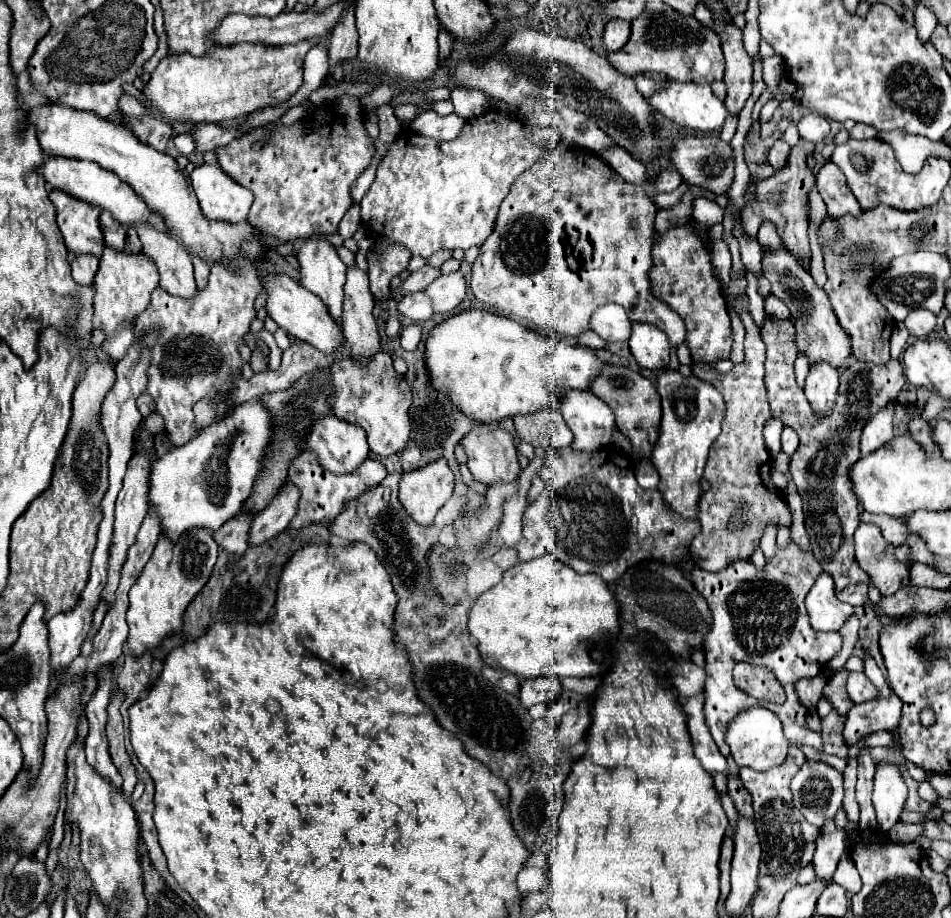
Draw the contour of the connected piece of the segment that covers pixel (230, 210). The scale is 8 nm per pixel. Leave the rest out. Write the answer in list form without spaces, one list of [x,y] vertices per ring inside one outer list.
[[[201,164],[191,172],[189,178],[205,218],[225,222],[247,220],[253,194],[231,180],[219,164]]]

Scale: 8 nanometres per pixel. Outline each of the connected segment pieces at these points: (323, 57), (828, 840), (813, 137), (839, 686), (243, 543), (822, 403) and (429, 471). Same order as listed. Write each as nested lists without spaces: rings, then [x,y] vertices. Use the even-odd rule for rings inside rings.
[[[325,34],[321,38],[321,44],[311,48],[309,54],[305,56],[305,84],[301,86],[301,90],[291,96],[287,100],[289,108],[297,106],[299,102],[303,102],[313,90],[317,90],[319,86],[323,86],[325,76],[327,76],[327,44],[329,44],[329,34]]]
[[[833,820],[825,822],[821,838],[817,842],[817,850],[813,856],[815,866],[815,878],[829,884],[839,858],[847,854],[847,836],[843,830],[837,830]]]
[[[809,112],[805,114],[801,120],[799,120],[799,134],[803,140],[809,140],[809,142],[821,142],[829,136],[829,120],[815,114],[815,112]]]
[[[845,668],[837,670],[835,676],[823,688],[823,698],[827,698],[839,714],[849,712],[853,706],[851,698],[847,696],[847,690],[845,690],[845,678],[847,678],[847,670]]]
[[[241,512],[237,518],[225,522],[225,526],[221,526],[221,530],[213,532],[213,538],[221,546],[221,550],[241,556],[247,550],[247,532],[249,532],[251,520],[253,520],[253,516]]]
[[[819,362],[811,368],[805,384],[805,396],[813,406],[813,414],[817,418],[829,416],[833,412],[837,388],[839,388],[839,370],[835,370],[825,362]]]
[[[439,458],[401,476],[399,502],[415,522],[429,526],[439,508],[451,498],[455,486],[453,480],[447,460]]]

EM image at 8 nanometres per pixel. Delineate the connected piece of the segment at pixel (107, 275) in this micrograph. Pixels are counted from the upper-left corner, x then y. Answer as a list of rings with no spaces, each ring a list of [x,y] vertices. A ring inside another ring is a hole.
[[[105,246],[103,256],[99,258],[99,272],[95,276],[93,288],[95,288],[95,300],[93,300],[93,322],[95,326],[105,326],[107,336],[123,322],[123,320],[135,320],[139,312],[143,312],[149,306],[151,292],[159,284],[157,266],[141,252],[141,254],[121,254],[117,250],[109,250]]]

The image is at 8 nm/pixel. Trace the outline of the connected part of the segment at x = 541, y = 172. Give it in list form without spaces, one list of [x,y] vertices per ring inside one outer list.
[[[561,142],[561,144],[553,146],[553,148],[549,148],[545,152],[545,158],[541,158],[539,162],[535,162],[523,174],[519,174],[519,178],[515,178],[515,182],[511,184],[509,194],[501,202],[501,208],[499,208],[499,214],[497,214],[497,222],[495,222],[495,230],[483,242],[481,252],[479,252],[477,260],[473,262],[473,274],[471,274],[471,280],[469,280],[469,288],[471,288],[473,296],[479,302],[483,302],[485,306],[497,310],[499,314],[507,314],[507,316],[513,316],[513,318],[519,318],[519,320],[527,320],[529,324],[549,328],[551,332],[563,334],[567,338],[575,338],[577,334],[585,332],[589,328],[591,314],[599,306],[609,304],[609,302],[615,302],[615,304],[625,306],[631,322],[647,322],[647,324],[653,324],[659,330],[665,330],[671,346],[681,346],[683,340],[685,340],[685,324],[683,324],[681,316],[675,310],[671,310],[667,304],[663,304],[661,300],[653,298],[651,284],[649,284],[649,270],[653,266],[653,260],[651,260],[651,244],[655,240],[655,228],[653,228],[655,212],[657,212],[657,208],[653,206],[651,198],[647,196],[647,192],[641,186],[635,186],[635,184],[625,182],[613,168],[609,168],[603,160],[599,160],[599,156],[593,154],[591,150],[581,150],[579,146]]]

